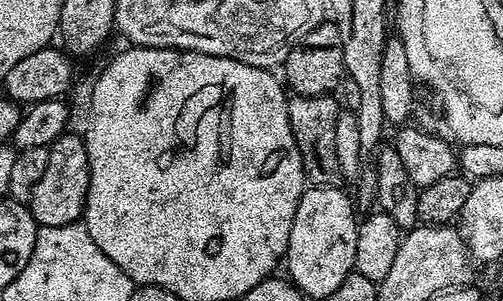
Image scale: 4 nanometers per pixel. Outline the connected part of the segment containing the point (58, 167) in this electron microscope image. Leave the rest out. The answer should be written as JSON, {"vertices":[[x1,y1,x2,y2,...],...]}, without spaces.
{"vertices":[[65,133,48,147,46,169,34,185,26,209,32,214,37,228,62,227,77,222,84,213,84,199,88,196,88,154,79,134]]}

